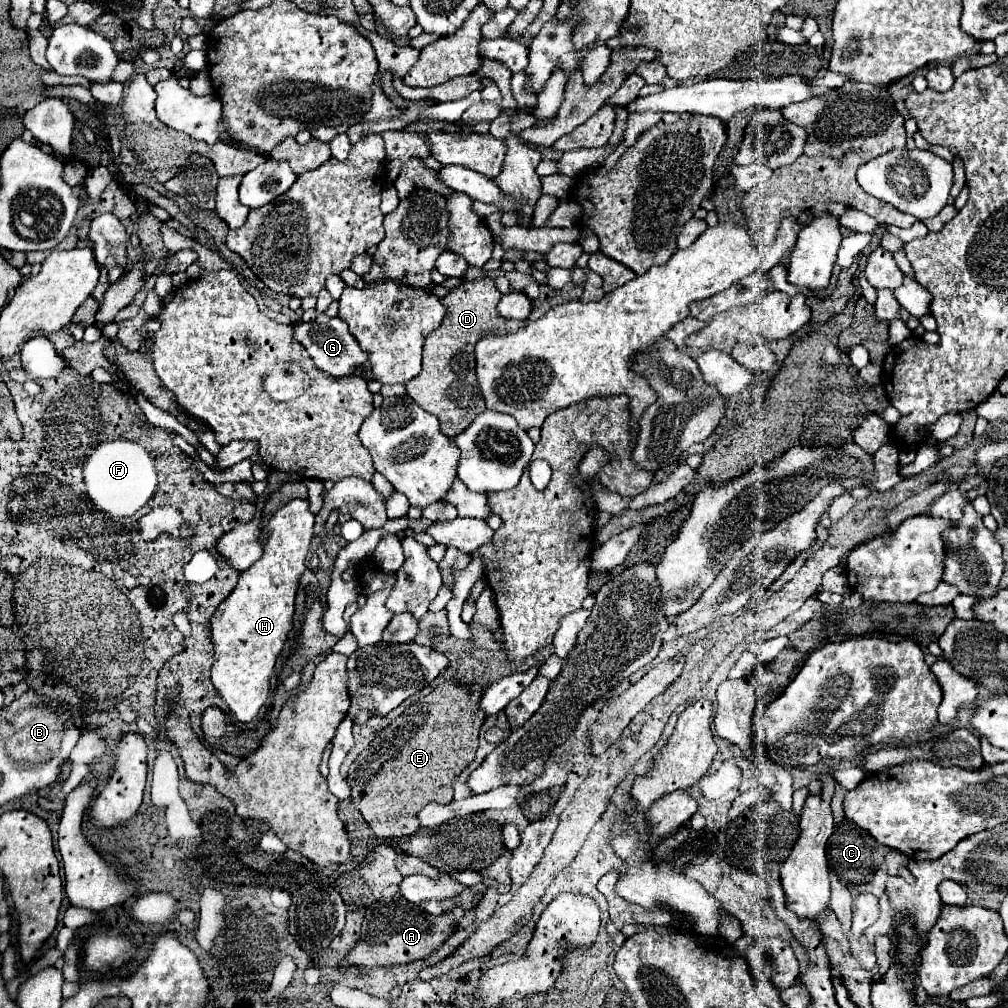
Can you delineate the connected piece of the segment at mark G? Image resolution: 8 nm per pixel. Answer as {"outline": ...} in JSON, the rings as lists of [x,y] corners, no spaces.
{"outline":[[[320,313],[316,317],[316,321],[312,323],[298,323],[294,327],[294,339],[304,345],[304,349],[308,351],[308,355],[314,359],[316,367],[324,373],[330,373],[332,377],[344,377],[344,375],[362,375],[366,379],[370,379],[370,375],[366,371],[362,371],[362,363],[366,361],[366,353],[362,353],[362,349],[358,349],[360,345],[356,343],[356,339],[348,333],[348,325],[344,325],[342,319],[338,317],[328,317],[324,313]]]}

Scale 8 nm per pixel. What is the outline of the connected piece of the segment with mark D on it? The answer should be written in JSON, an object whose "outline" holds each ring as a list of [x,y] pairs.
{"outline":[[[494,279],[466,281],[450,289],[450,293],[442,299],[446,317],[442,319],[440,327],[434,329],[424,341],[422,371],[406,383],[408,397],[424,411],[440,419],[440,431],[446,437],[456,437],[476,419],[476,415],[486,411],[474,373],[474,345],[484,335],[506,335],[518,331],[524,325],[524,321],[510,321],[498,315],[496,305],[500,297],[502,293],[496,289]]]}

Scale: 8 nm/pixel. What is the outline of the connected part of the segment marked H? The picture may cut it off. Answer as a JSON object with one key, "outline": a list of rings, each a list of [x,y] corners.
{"outline":[[[292,499],[282,509],[278,509],[270,521],[264,525],[260,541],[264,555],[252,567],[240,573],[240,579],[232,593],[218,605],[216,613],[210,621],[210,641],[214,645],[214,665],[212,665],[212,685],[226,701],[232,715],[248,723],[256,717],[260,707],[266,703],[270,693],[270,675],[274,663],[286,643],[288,631],[292,629],[292,615],[294,615],[294,597],[298,591],[298,579],[304,573],[307,553],[311,546],[314,528],[314,513],[310,511],[308,499]]]}

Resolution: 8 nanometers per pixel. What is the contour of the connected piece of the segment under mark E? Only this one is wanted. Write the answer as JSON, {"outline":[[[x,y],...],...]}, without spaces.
{"outline":[[[444,681],[430,695],[414,701],[396,721],[376,733],[374,741],[348,769],[348,785],[352,787],[352,803],[372,827],[376,837],[406,837],[418,831],[418,811],[428,803],[452,801],[452,779],[474,759],[478,747],[478,731],[484,723],[484,713],[478,709],[482,697],[480,685],[460,685]]]}

